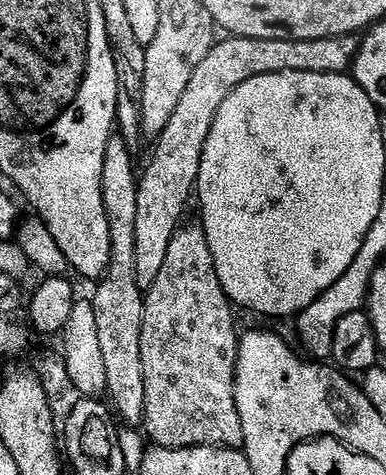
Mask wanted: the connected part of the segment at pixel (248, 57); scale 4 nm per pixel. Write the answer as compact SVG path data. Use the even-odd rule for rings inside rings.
M354 34L324 40L268 40L226 36L215 44L194 72L179 108L182 114L174 118L174 126L168 122L166 127L174 134L166 136L165 143L157 143L154 163L148 166L148 184L154 194L166 194L172 186L166 186L170 178L186 178L186 190L190 190L190 178L194 178L201 156L206 147L218 109L224 100L240 84L261 74L280 72L320 72L321 74L345 74L355 65L360 51L360 42Z

